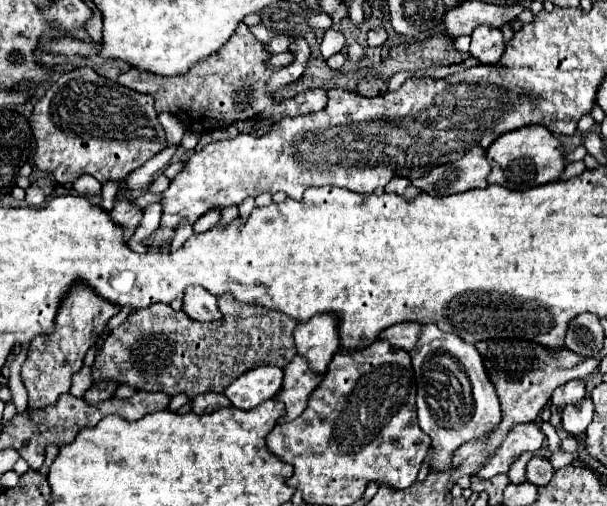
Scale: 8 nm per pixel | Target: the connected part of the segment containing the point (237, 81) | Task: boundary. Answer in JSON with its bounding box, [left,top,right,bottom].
[118,22,328,134]

